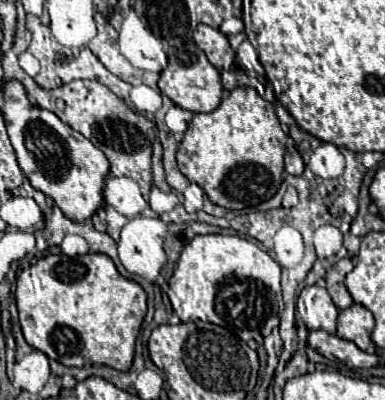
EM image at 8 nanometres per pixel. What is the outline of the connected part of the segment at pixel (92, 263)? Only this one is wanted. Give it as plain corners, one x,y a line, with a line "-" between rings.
44,255
18,277
16,305
28,345
68,367
102,363
128,371
134,345
147,313
147,294
136,281
118,273
108,255

